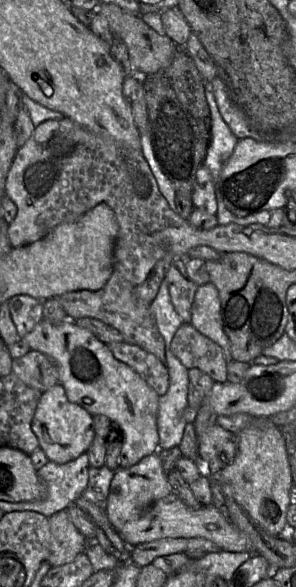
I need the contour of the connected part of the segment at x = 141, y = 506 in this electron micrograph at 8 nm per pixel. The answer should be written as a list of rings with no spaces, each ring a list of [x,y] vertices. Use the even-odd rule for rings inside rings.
[[[155,452],[127,468],[118,468],[113,476],[107,498],[106,512],[113,528],[119,533],[123,526],[138,519],[154,502],[172,492],[160,455]]]

